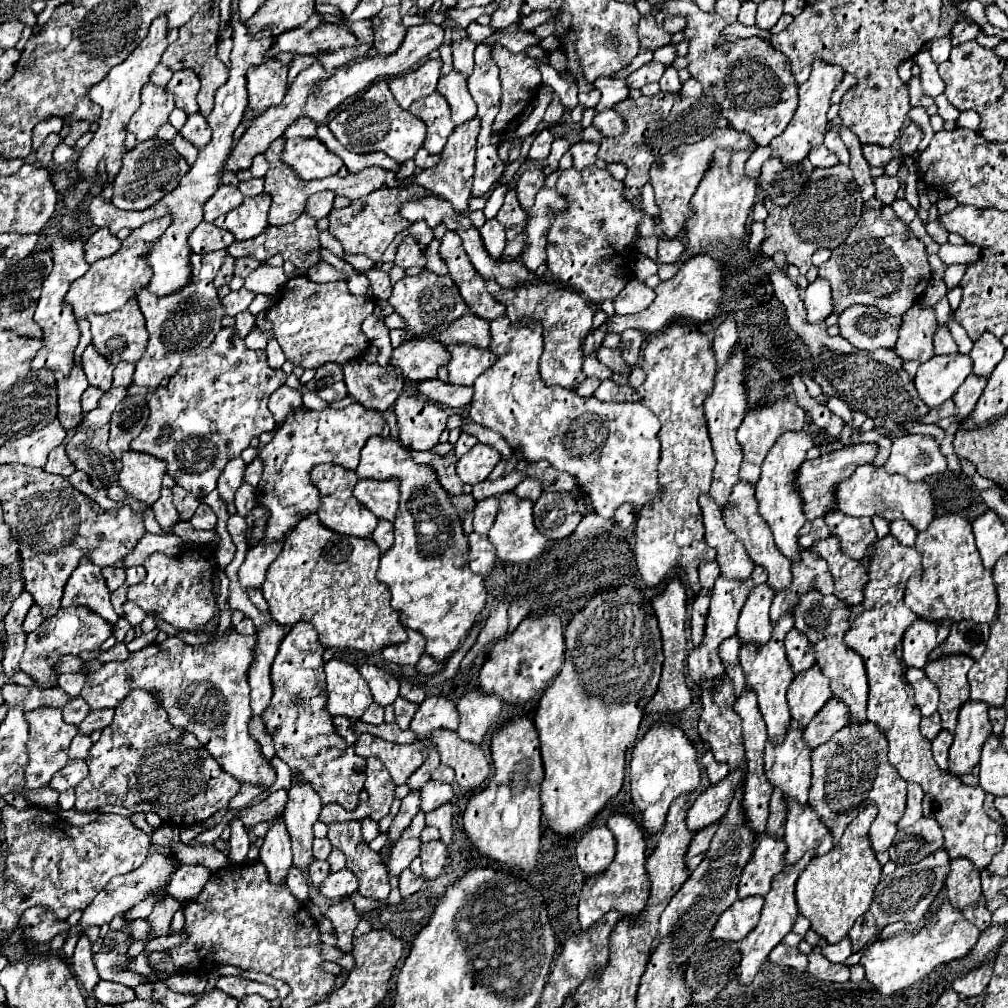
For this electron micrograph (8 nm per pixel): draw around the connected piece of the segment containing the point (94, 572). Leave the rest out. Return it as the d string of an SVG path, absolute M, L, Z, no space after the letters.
M80 559L80 565L74 569L72 577L68 579L62 597L62 607L70 605L72 607L84 605L112 625L116 625L118 621L118 615L110 603L110 591L106 587L102 571L90 559Z

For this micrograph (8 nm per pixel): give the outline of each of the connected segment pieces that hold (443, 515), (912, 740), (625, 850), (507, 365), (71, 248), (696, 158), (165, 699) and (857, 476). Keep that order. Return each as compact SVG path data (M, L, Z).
M372 437L360 457L360 465L356 469L360 479L398 479L400 481L400 509L394 521L394 545L382 555L376 579L386 583L392 593L392 609L400 613L400 621L408 629L416 629L424 633L428 645L426 653L436 661L444 661L454 653L464 635L468 635L474 625L478 613L484 609L488 591L484 587L484 579L478 573L472 573L468 563L468 537L462 529L462 519L456 513L456 507L450 503L448 493L442 489L438 475L432 465L420 465L412 459L410 451L400 445L400 441L388 437Z
M892 535L876 541L876 547L870 551L870 567L868 567L868 583L864 587L864 611L850 623L850 629L844 637L846 645L860 653L866 663L870 695L868 695L868 711L866 719L878 725L890 743L888 759L898 769L898 773L906 781L916 781L924 789L924 815L932 817L940 823L944 831L944 849L954 857L968 857L976 869L984 869L990 865L992 857L1002 849L1004 835L1000 825L990 819L984 809L984 791L980 787L962 785L962 781L944 773L930 749L930 741L920 735L920 711L914 705L912 685L906 679L906 665L902 661L902 635L904 631L918 619L904 605L904 589L916 571L920 571L920 553L914 547L900 545Z
M618 813L608 819L608 829L614 833L618 847L616 847L616 857L614 861L606 867L606 871L592 875L586 879L584 889L580 893L580 905L578 905L578 921L582 929L590 929L600 917L604 917L610 909L620 911L622 915L632 915L636 919L640 911L646 905L646 899L650 895L650 879L644 867L646 861L646 841L640 825L636 819L628 813Z
M498 317L494 321L490 321L490 347L488 347L498 359L496 363L486 369L476 381L474 381L474 401L470 405L470 419L492 429L498 431L512 449L520 447L524 453L526 461L540 461L540 459L548 459L552 465L556 465L556 469L566 471L566 473L574 473L574 477L578 477L580 481L580 489L586 489L586 495L592 499L594 503L594 511L606 519L612 517L612 513L622 505L622 503L632 503L634 507L644 507L646 503L650 503L656 493L658 493L658 459L660 459L660 441L658 441L658 431L660 431L660 421L642 405L642 403L604 403L598 401L596 397L580 397L576 391L564 389L564 387L548 387L544 385L540 373L538 373L538 361L540 355L544 351L544 339L542 339L542 325L538 321L532 321L528 325L518 325L518 323L510 323L510 319Z
M56 235L54 241L52 241L54 269L52 269L52 273L46 277L46 281L42 285L42 295L40 295L40 301L38 301L38 307L36 307L36 315L34 315L34 321L44 331L44 347L40 349L38 357L32 361L32 365L36 365L36 369L46 367L46 369L64 371L64 373L72 369L74 349L78 345L80 331L78 331L72 307L64 301L64 297L66 297L72 281L80 279L90 269L90 265L84 259L84 243L86 243L84 235L76 235L76 237Z
M724 127L714 131L710 137L692 143L692 145L680 145L678 149L666 153L658 161L652 163L650 167L650 183L654 187L656 195L656 205L660 207L660 229L666 237L676 237L678 231L686 225L688 213L690 213L690 199L692 193L696 193L696 185L700 183L700 177L704 177L704 169L708 169L708 161L712 161L712 153L716 149L736 149L742 151L752 143L752 139L746 133L736 133L732 127Z
M230 631L218 641L188 645L178 637L168 637L162 643L150 643L148 647L130 653L126 661L104 663L100 671L86 671L80 657L64 657L56 667L58 673L84 673L88 681L84 685L84 701L90 709L118 707L132 689L144 689L154 693L160 705L166 709L172 725L192 731L198 741L210 751L210 755L234 775L240 783L256 783L266 789L276 779L274 769L260 757L260 749L252 737L248 737L250 713L250 689L248 667L252 663L256 635L240 635Z
M862 465L860 469L856 469L848 479L840 481L834 487L834 493L836 493L836 509L840 509L842 513L872 515L872 517L878 515L886 521L904 519L918 531L924 531L936 515L930 487L924 481L912 483L904 475L888 473L886 469L874 467L874 465Z

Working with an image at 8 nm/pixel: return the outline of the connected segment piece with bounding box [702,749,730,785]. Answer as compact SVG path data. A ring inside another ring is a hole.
M706 749L706 751L704 751L702 763L704 763L706 771L708 771L708 779L710 779L710 783L712 783L712 785L716 785L720 779L724 779L724 777L730 773L728 763L720 763L720 761L716 761L710 749Z

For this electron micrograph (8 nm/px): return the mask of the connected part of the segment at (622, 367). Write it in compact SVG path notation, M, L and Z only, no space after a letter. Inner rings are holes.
M600 347L598 349L598 353L596 353L596 357L598 357L598 361L600 363L604 363L606 367L610 367L614 373L622 373L622 371L630 371L630 367L628 367L628 363L622 359L622 355L620 355L620 349L608 349L608 347Z

